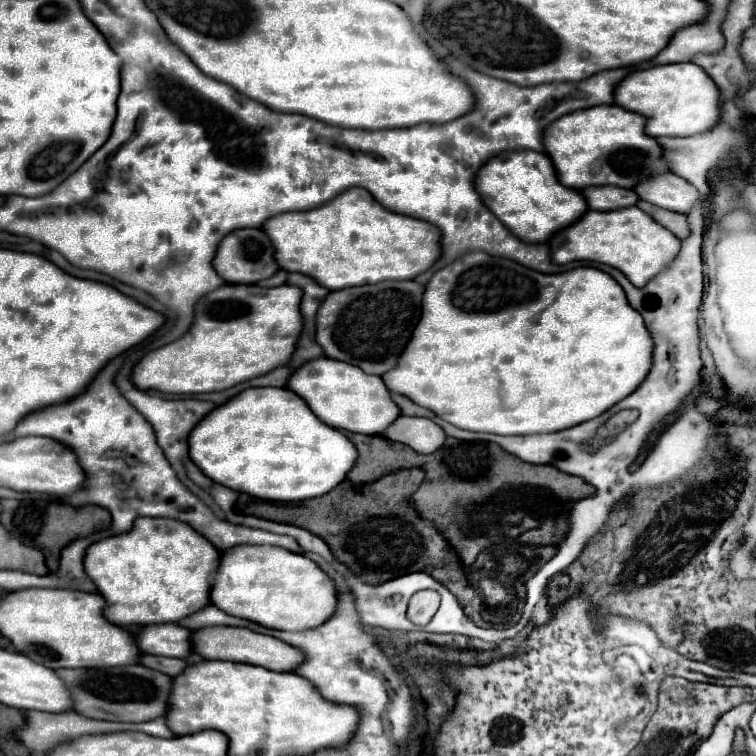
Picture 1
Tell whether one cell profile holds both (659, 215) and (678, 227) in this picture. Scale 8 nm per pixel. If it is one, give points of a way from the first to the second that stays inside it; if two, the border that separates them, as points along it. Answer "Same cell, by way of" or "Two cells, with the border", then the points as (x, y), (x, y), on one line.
Same cell, by way of (669, 218)

